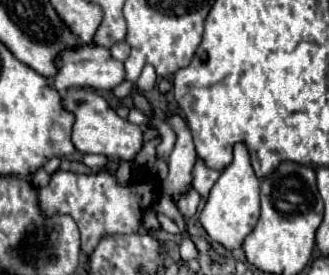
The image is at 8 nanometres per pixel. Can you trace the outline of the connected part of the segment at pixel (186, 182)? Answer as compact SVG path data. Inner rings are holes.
M172 115L168 119L168 123L176 131L176 145L168 157L170 173L164 179L162 187L168 195L178 197L180 193L186 193L188 187L192 185L192 169L194 169L194 161L196 161L196 151L194 151L192 133L190 133L188 125L178 115Z

